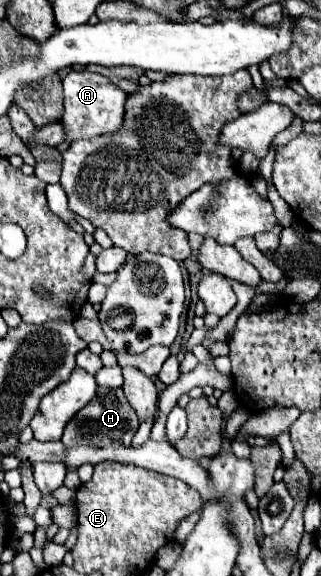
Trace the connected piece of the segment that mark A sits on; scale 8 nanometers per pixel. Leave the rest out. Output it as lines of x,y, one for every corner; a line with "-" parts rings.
87,69
69,71
63,79
65,89
65,109
61,115
61,125
65,125
65,143
75,143
77,139
99,137
105,133
113,133
121,127
125,115
127,93
113,85
107,77
99,73
91,73

